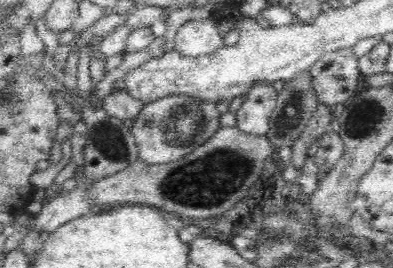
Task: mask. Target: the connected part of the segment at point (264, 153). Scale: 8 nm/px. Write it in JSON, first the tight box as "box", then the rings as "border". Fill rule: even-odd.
{"box":[90,127,276,218],"border":[[[219,127],[217,132],[183,158],[168,163],[150,163],[141,158],[131,166],[113,175],[100,178],[95,189],[90,191],[96,204],[145,205],[155,206],[167,212],[179,212],[182,218],[215,218],[239,203],[248,189],[260,178],[267,158],[275,157],[276,149],[264,136],[250,136],[235,127]]]}

